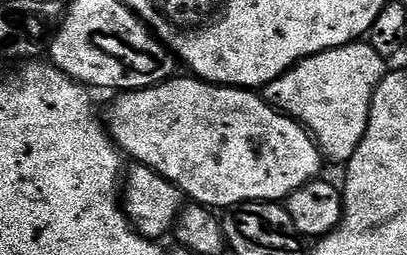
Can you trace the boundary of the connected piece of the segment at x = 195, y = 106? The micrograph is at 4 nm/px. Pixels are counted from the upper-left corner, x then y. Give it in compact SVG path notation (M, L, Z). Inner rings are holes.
M172 78L158 84L152 88L138 88L136 92L124 92L116 95L115 105L111 108L111 113L106 113L105 127L111 133L112 140L115 141L120 152L126 154L134 163L144 164L146 168L152 168L157 174L161 174L169 182L173 182L183 191L184 197L188 201L205 204L212 210L230 210L240 204L252 202L283 202L288 196L292 196L298 188L305 186L311 180L320 179L319 172L325 165L325 157L319 151L318 144L315 143L310 132L299 123L298 120L284 116L278 108L272 108L262 95L245 88L228 88L221 84L209 84L206 80L190 78L191 80L179 80Z

